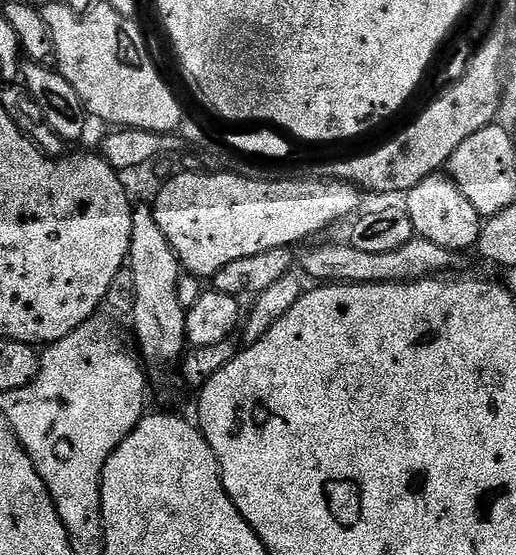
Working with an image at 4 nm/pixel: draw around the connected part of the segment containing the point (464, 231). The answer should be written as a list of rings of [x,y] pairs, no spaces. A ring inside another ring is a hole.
[[[447,173],[432,174],[422,184],[418,184],[409,190],[406,195],[406,209],[412,221],[413,231],[419,237],[430,240],[442,248],[453,252],[465,252],[477,245],[480,241],[482,219],[480,214],[466,200],[458,184]]]

